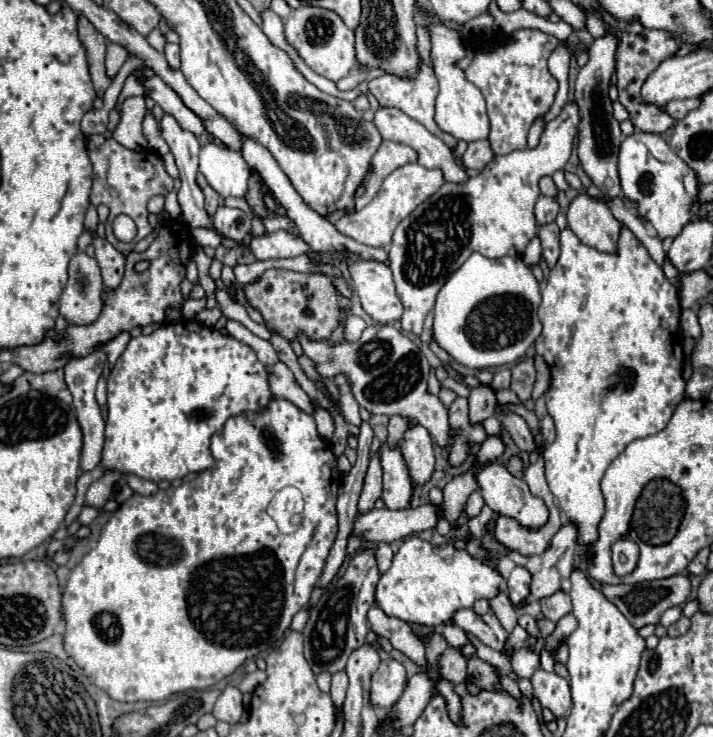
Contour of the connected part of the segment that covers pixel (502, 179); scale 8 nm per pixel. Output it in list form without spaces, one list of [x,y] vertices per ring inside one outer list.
[[[576,102],[564,104],[562,112],[546,124],[540,144],[534,150],[520,150],[506,156],[496,156],[480,176],[470,178],[464,184],[444,184],[436,194],[432,194],[424,204],[420,204],[408,218],[404,218],[392,238],[388,248],[390,256],[390,270],[394,274],[396,292],[404,304],[402,314],[402,330],[412,332],[416,336],[422,334],[424,318],[434,308],[436,296],[444,282],[456,272],[472,252],[480,252],[486,258],[502,258],[502,256],[522,256],[526,244],[536,236],[538,226],[534,222],[534,204],[540,196],[538,180],[540,176],[550,176],[556,170],[564,170],[574,146],[574,138],[578,134],[580,124],[580,110]]]

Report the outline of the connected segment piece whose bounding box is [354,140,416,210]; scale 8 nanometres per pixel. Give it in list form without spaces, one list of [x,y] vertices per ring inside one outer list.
[[[384,140],[380,144],[380,148],[376,150],[374,158],[372,158],[372,170],[374,170],[374,174],[366,182],[364,196],[360,196],[360,198],[354,200],[354,210],[364,208],[372,200],[372,196],[378,192],[382,180],[390,172],[394,172],[396,168],[400,168],[404,164],[410,164],[410,162],[416,162],[416,152],[412,148],[408,148],[406,144],[398,144],[398,142]]]

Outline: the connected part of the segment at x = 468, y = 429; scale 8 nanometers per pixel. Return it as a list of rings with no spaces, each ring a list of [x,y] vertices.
[[[456,398],[452,406],[448,408],[448,420],[450,428],[454,430],[454,442],[450,446],[448,454],[448,464],[450,466],[460,466],[466,462],[470,456],[470,450],[474,444],[482,444],[488,434],[482,424],[472,424],[468,418],[468,400],[466,398]]]

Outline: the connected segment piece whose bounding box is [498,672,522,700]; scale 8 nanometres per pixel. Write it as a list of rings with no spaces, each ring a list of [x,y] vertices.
[[[498,672],[498,676],[500,676],[500,682],[502,682],[502,686],[504,686],[504,690],[510,694],[510,696],[514,696],[516,700],[520,700],[520,696],[522,696],[522,692],[520,692],[520,688],[518,688],[518,684],[510,678],[510,676],[506,676],[506,674],[502,674],[502,672]]]

